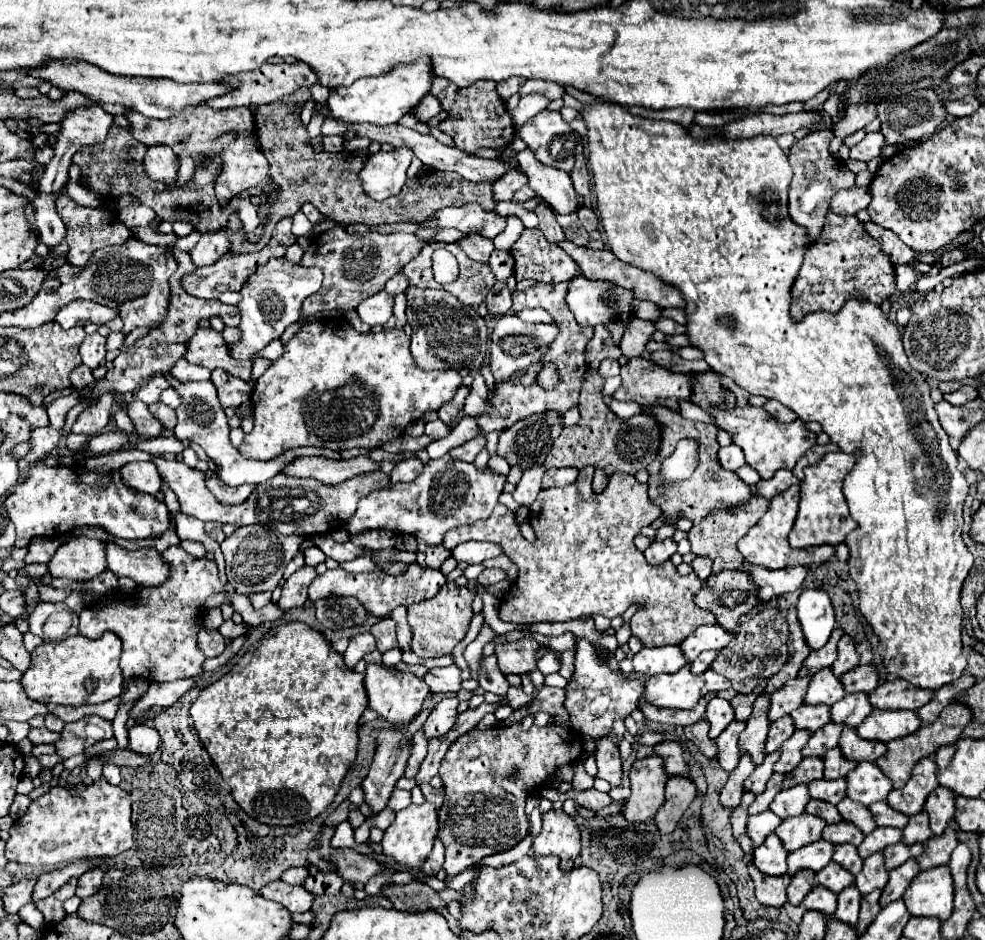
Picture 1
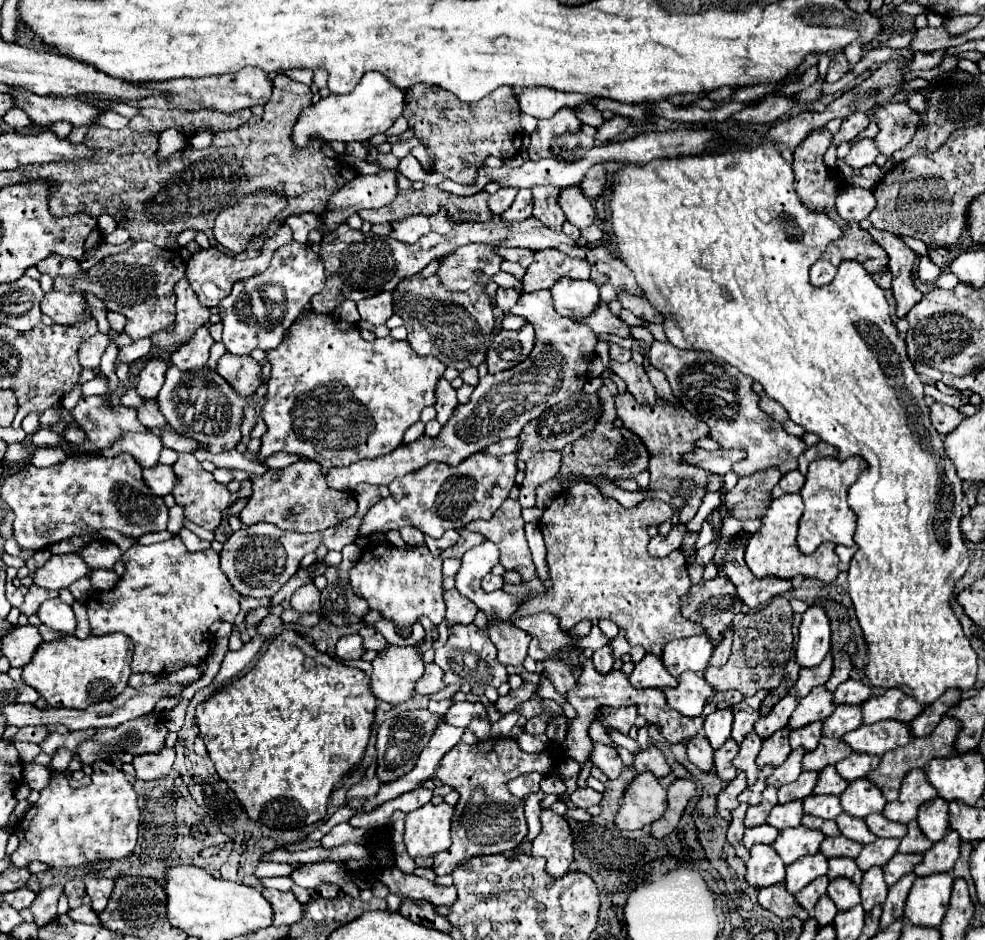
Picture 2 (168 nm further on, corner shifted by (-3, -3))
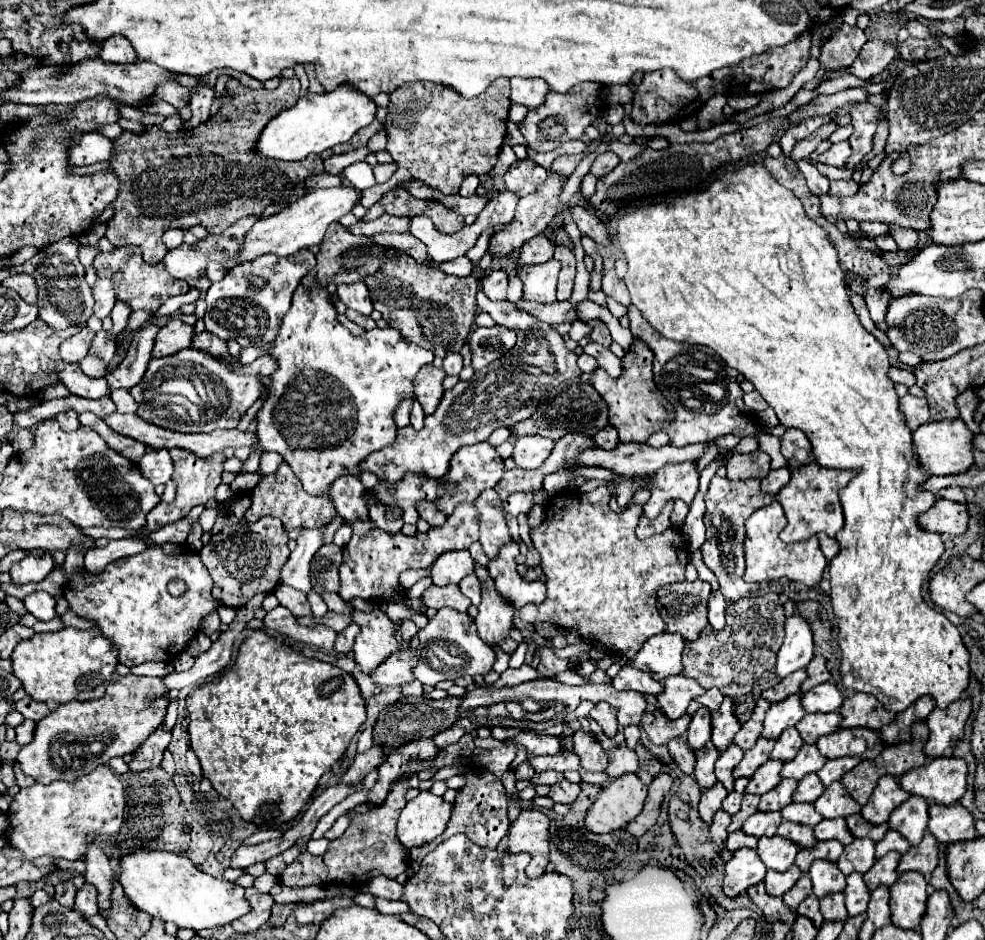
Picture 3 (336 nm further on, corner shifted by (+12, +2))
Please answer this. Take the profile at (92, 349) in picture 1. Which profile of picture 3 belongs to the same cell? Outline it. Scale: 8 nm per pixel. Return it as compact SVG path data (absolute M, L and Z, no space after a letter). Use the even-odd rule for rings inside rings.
M88 327L80 329L76 335L72 335L60 345L60 357L68 363L80 363L86 357L92 339L94 339L94 331L90 331Z

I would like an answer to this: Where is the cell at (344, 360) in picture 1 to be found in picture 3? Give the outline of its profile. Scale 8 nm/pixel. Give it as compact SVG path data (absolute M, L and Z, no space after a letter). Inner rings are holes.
M298 287L292 297L292 307L284 315L280 333L274 341L272 357L278 359L278 371L272 375L272 389L264 407L258 411L258 439L266 451L276 451L292 467L310 495L324 495L330 485L342 475L358 475L360 463L374 451L386 447L396 439L396 425L392 413L402 397L412 395L414 375L428 363L434 353L422 349L402 337L400 331L376 327L362 337L354 337L340 321L334 303L326 289Z

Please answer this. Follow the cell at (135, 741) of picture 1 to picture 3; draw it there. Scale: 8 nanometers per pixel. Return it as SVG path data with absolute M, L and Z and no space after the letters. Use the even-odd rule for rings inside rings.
M114 673L102 699L68 701L40 719L32 741L20 749L16 761L26 775L42 785L56 779L74 781L80 775L88 775L98 765L108 763L112 757L134 753L162 723L168 703L170 697L164 677L136 677L132 673L122 677Z

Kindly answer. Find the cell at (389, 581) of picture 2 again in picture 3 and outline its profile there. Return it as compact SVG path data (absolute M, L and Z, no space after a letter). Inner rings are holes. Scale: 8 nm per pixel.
M460 503L452 515L448 515L442 527L430 527L426 533L416 533L412 537L398 533L388 533L380 529L374 521L356 521L352 527L352 539L344 547L344 559L340 565L340 591L338 595L344 601L362 597L374 603L406 603L412 611L420 611L422 599L410 599L404 589L398 585L398 577L406 569L426 569L442 553L468 549L478 541L478 511L474 503Z

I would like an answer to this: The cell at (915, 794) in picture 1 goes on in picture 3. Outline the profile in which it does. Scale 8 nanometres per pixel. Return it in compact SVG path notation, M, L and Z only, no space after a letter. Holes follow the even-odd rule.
M890 775L882 777L880 783L876 785L876 791L872 793L872 797L868 799L868 803L862 807L860 815L874 825L886 823L888 815L908 799L910 795L900 787L898 779L892 779Z

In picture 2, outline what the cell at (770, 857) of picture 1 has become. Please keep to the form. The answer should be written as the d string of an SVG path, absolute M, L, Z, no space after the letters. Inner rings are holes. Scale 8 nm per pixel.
M755 844L751 848L751 858L747 860L745 880L755 888L773 886L785 880L785 864L775 854L775 848L769 844Z

